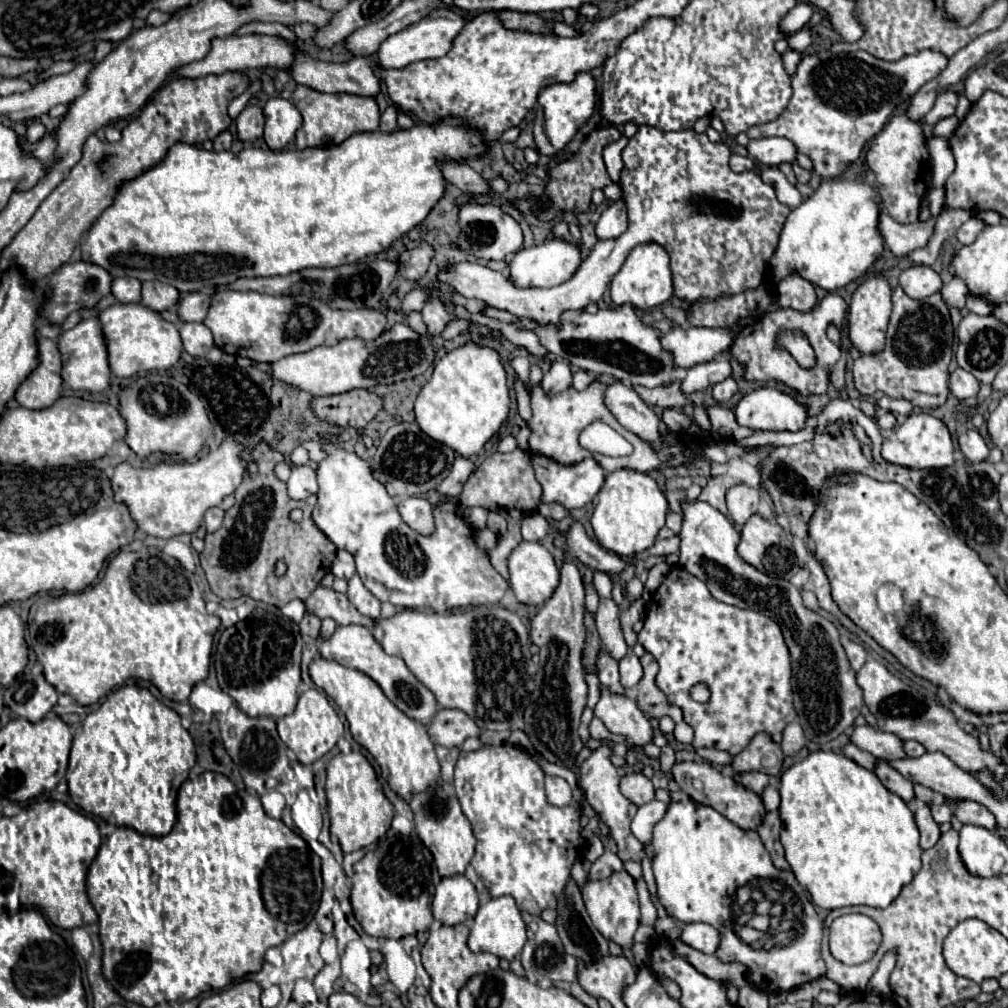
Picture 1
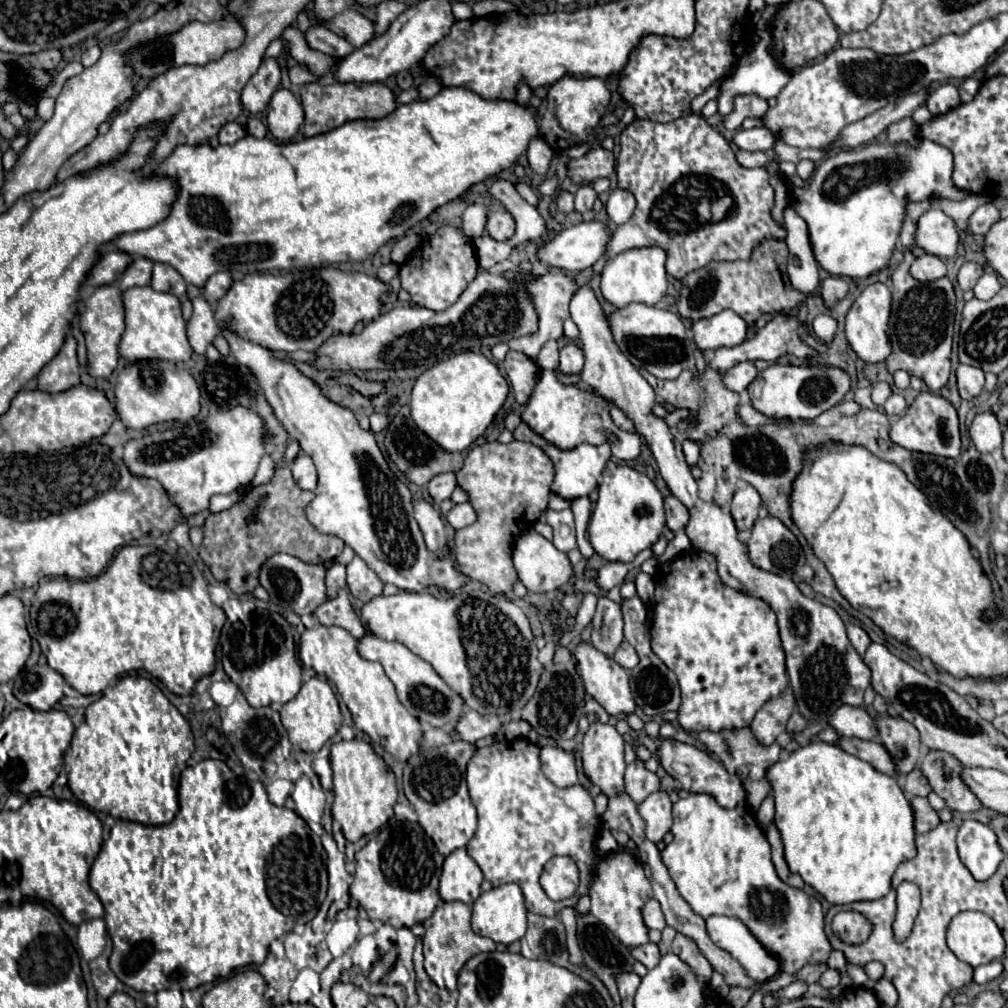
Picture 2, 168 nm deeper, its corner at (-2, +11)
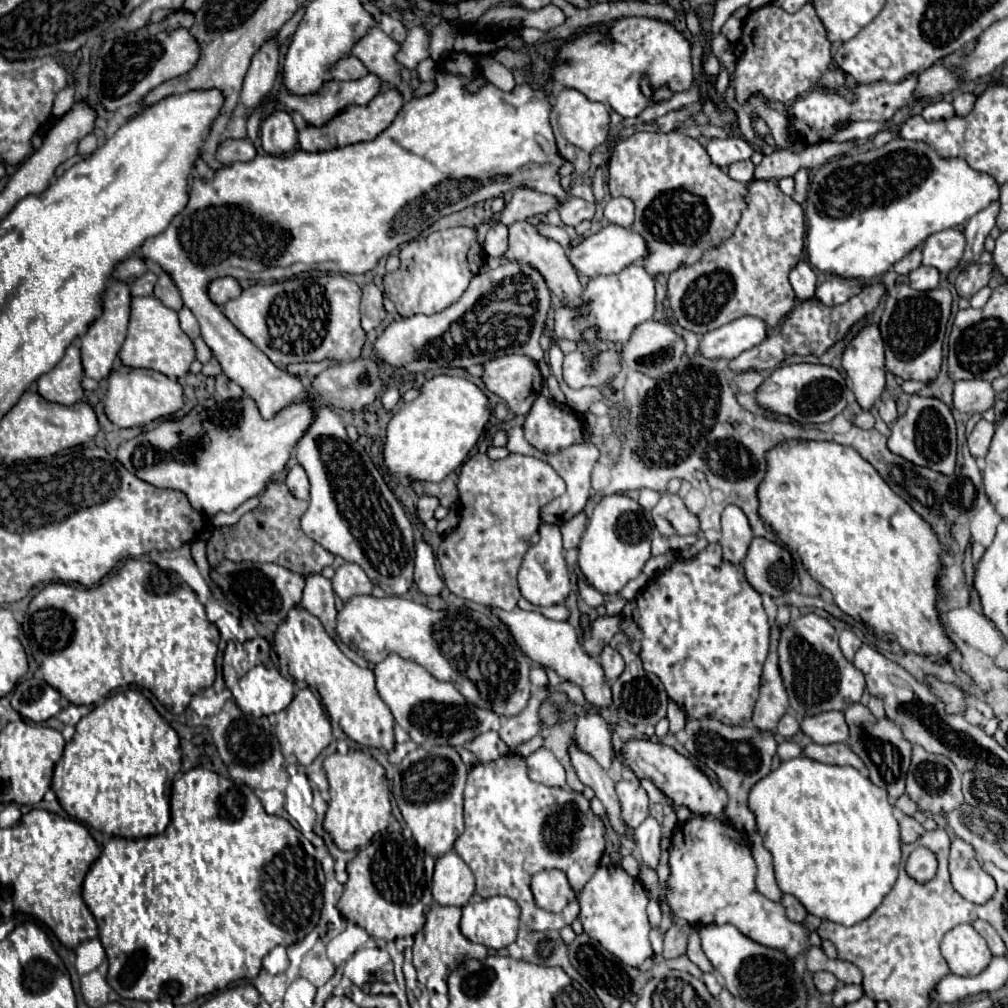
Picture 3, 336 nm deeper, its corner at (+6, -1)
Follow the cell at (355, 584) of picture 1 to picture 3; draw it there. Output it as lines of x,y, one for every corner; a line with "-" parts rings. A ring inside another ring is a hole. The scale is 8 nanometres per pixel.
356,563
340,565
332,579
332,587
334,587
334,593
342,601
348,601
352,595
370,595
372,593
372,581

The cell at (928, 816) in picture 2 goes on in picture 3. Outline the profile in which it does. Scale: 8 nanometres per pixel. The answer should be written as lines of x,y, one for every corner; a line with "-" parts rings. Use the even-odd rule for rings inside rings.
904,817
900,821
900,839
902,839
902,843
914,843
922,835
924,835
924,827
914,817

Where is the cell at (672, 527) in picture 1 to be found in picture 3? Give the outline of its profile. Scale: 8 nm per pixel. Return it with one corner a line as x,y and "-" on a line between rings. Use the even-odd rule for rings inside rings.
662,495
658,505
652,509
652,517
656,529
664,537
692,535
700,531
698,517
686,509
684,501
678,495

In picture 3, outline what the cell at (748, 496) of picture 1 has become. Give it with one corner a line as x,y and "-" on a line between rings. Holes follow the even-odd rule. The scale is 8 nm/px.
728,505
722,513
722,539
720,539
724,561
732,565
742,563
752,537
754,535
744,511
736,505

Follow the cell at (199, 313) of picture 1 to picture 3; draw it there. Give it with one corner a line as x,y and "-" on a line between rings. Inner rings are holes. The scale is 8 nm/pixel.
220,277
220,279
216,279
216,281
210,285
210,289
208,289
210,299
212,299
216,305
220,305
220,307
222,307
226,301
236,299
240,293
242,293
242,287
240,287
240,283
238,283
234,277

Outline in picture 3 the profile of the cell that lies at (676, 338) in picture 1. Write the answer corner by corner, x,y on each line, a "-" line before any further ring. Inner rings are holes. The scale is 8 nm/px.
740,317
728,325
708,331
702,337
700,353
708,359
734,359
740,353
760,345
766,335
768,329
764,321
758,317

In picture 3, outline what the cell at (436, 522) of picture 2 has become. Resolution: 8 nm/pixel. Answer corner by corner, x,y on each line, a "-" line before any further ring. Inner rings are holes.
422,541
416,543
416,571
414,571
414,583
418,585
420,593
424,595
440,595
444,581
436,571
434,565
434,553
432,547

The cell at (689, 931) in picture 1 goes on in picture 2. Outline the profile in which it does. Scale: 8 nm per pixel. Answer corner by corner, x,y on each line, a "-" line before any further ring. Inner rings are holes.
712,915
706,919
706,929
710,939
720,949
728,951
734,959
738,959
752,979
764,983
778,977
778,959
756,941
756,937
742,925
740,919

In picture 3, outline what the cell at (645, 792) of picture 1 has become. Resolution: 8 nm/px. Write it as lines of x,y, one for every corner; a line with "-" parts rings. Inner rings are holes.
620,781
616,785
622,817
630,827
638,827
648,817
648,795
638,783

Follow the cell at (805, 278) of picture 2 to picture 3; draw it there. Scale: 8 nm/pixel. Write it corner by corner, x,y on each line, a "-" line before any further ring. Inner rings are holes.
800,261
792,271
790,271
790,285
796,293
798,301
806,301
814,297
816,291
816,273
806,261

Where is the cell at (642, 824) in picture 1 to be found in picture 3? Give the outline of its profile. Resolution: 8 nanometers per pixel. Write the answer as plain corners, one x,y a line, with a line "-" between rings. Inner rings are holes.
646,817
644,823
634,831
636,835
636,843
638,843
638,851
642,855
644,865
656,869
658,861
660,861
660,825
654,817

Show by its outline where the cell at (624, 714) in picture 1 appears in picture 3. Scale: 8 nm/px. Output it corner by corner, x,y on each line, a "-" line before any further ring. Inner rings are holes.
490,607
490,611
492,611
494,617
498,617
498,621
502,625
508,627
510,635
514,637
516,645
520,647
520,651
524,655
528,655
540,667
552,669
562,679
578,685
584,691
584,697
586,697
586,701
590,705
594,705
594,707
608,707
612,703
612,693
610,693
610,687
606,687
606,683
604,683
604,671
602,671
600,663
594,661
582,649
582,645
576,639
576,631
574,631
574,627
568,621
552,621
552,619
546,619
540,613
522,611
522,609
502,611
502,609
496,609
496,607

